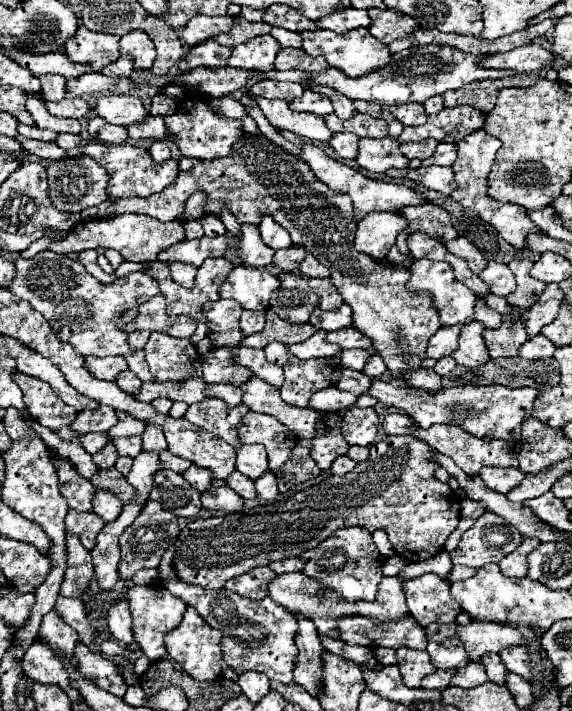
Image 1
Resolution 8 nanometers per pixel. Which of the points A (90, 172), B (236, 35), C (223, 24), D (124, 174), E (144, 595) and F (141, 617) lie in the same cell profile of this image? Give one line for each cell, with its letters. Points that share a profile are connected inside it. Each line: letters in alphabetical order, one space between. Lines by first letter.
A
B
C
D
E F

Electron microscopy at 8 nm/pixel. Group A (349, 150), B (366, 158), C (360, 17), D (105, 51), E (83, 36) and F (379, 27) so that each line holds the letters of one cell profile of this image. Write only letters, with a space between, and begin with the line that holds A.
A
B
C
D E
F

